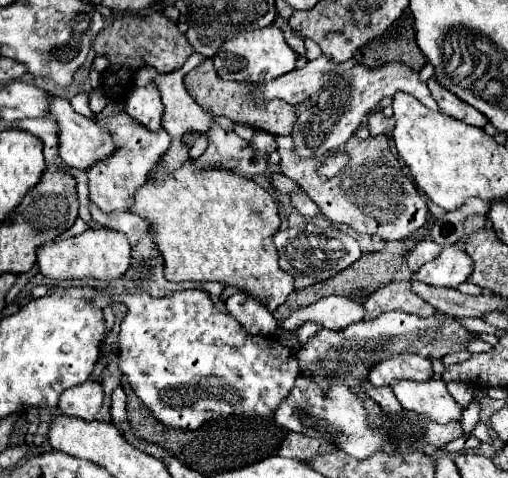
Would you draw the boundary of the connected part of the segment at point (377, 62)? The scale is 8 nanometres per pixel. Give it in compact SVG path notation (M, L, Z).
M407 22L399 34L391 36L391 40L385 40L385 42L379 40L379 46L375 46L373 50L363 48L361 56L357 52L355 60L365 64L367 68L385 66L387 62L403 62L411 70L421 72L421 68L425 66L425 56L421 54L419 46L415 42L415 30L413 30L411 22Z

